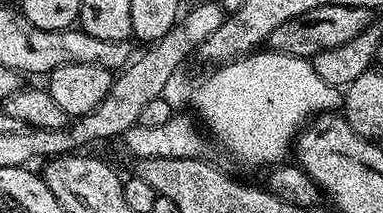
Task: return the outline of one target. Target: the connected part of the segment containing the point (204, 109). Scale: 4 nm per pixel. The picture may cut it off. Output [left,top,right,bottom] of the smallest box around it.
[194,51,340,167]

